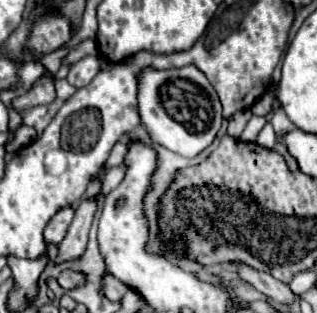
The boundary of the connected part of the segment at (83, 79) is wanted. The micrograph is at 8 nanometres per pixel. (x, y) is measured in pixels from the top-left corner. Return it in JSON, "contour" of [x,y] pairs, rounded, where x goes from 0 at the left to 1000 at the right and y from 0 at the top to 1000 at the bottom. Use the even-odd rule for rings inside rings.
{"contour":[[[268,182],[230,201],[211,252],[218,265],[281,265],[312,233],[312,195],[306,182]]]}

